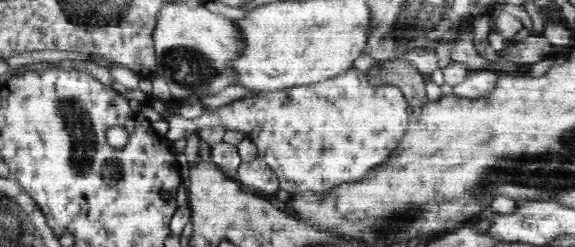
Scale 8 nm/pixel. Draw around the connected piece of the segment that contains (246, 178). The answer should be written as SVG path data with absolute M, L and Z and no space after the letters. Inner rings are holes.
M258 156L253 161L241 161L234 180L240 185L258 188L270 195L280 189L279 179L272 168Z

